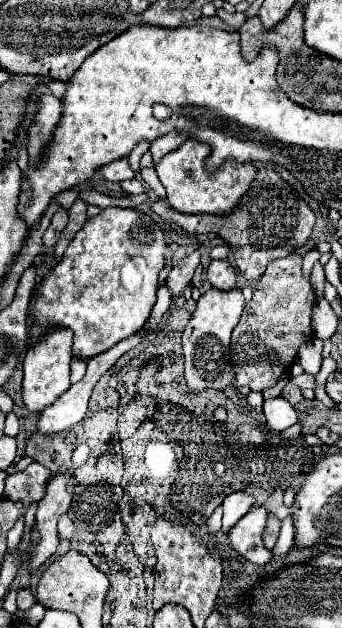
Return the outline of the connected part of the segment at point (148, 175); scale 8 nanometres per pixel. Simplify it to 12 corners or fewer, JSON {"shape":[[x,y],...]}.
{"shape":[[149,151],[141,157],[143,181],[165,199],[165,187],[157,177],[155,163]]}

